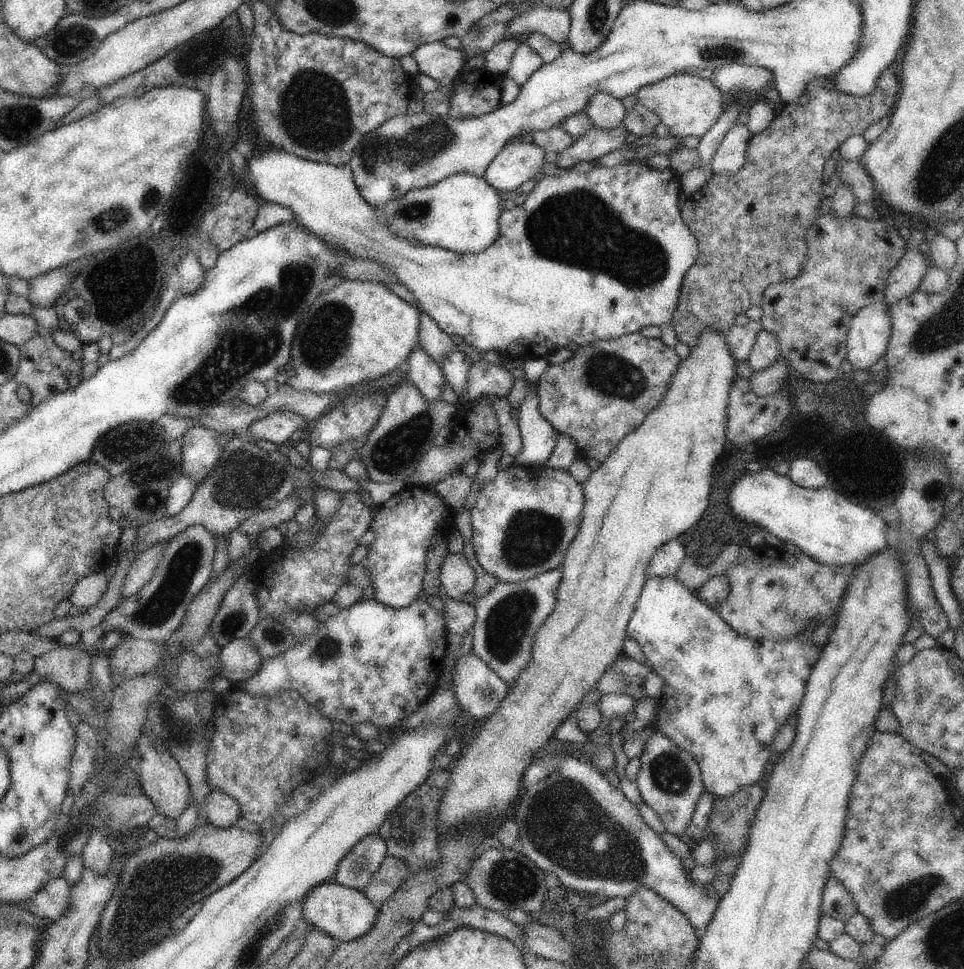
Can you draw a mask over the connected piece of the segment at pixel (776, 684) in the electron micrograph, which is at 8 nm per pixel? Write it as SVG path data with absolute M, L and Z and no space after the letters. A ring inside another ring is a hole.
M654 576L652 580L647 580L640 599L636 602L636 609L627 625L627 636L630 636L630 638L638 643L648 660L653 664L653 670L664 680L661 705L657 708L659 714L657 712L656 728L665 736L668 736L676 746L683 750L688 750L688 752L696 758L696 762L698 762L698 767L701 771L702 781L705 785L705 791L712 793L714 798L724 798L734 795L740 788L744 788L744 786L750 786L750 784L760 782L769 770L769 760L773 760L773 757L775 757L772 746L774 736L776 736L778 728L784 726L786 720L788 720L792 714L797 713L799 708L798 704L802 702L802 696L804 696L804 686L806 686L806 682L808 682L808 674L810 674L812 666L816 664L816 660L818 660L818 656L820 656L820 650L814 648L814 646L808 642L808 640L812 638L810 626L808 626L802 634L798 634L798 636L794 636L794 638L782 638L782 642L780 642L780 640L768 640L766 638L754 640L754 638L748 638L746 634L742 636L742 634L733 631L728 624L720 618L716 611L712 610L712 608L708 608L706 602L700 602L700 598L696 598L694 592L690 589L686 589L686 586L676 580L674 576L668 578L658 578L658 576Z

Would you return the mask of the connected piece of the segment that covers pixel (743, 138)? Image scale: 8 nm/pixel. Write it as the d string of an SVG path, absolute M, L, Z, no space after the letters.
M737 124L728 130L724 136L720 146L716 148L714 156L712 156L712 172L714 176L732 176L736 174L744 162L746 162L746 146L750 142L752 134L748 130L748 126Z

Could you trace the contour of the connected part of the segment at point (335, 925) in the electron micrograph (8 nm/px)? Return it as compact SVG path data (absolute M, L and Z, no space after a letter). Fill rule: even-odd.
M324 882L324 884L314 886L312 892L308 892L308 896L304 898L302 912L304 912L302 917L310 924L314 924L315 929L330 934L339 942L358 940L366 932L372 932L376 928L374 924L376 924L376 920L380 916L380 910L364 896L364 892L341 886L336 882L334 884Z

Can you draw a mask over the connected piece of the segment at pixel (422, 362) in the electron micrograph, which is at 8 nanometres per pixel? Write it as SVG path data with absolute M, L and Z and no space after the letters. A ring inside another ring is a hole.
M419 345L410 352L406 362L409 367L408 380L420 390L424 400L428 404L440 400L440 387L444 383L441 366L438 366Z

